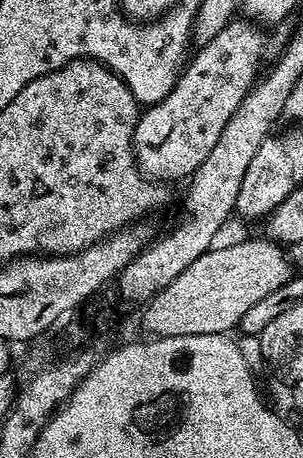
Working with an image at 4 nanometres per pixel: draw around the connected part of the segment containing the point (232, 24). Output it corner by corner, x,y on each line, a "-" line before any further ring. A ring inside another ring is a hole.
247,20
242,21
230,21
221,32
217,33
217,36
214,36
213,40
198,47
184,65
169,96
165,96
165,100
161,100
156,106
146,107
140,113
133,136
135,163
147,177
164,184
171,184
174,178
190,179
195,170
201,168
201,160
205,160
205,156
209,156
209,152
213,152
213,144
217,144
217,139
221,137
225,124
229,124
229,116
233,116
233,112
237,112
241,100
245,100
245,96
255,85
257,81
255,72
258,70
259,60
263,56
263,44
265,48
265,34
263,36
259,31
262,29
258,25

